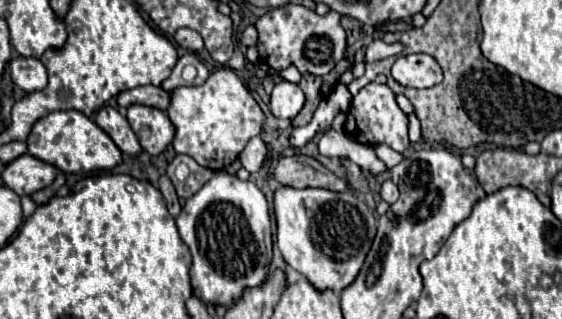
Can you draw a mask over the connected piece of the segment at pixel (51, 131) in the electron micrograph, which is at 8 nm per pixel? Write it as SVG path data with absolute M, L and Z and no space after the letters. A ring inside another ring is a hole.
M54 111L36 121L28 137L28 153L54 165L64 173L112 169L122 163L122 151L116 147L116 143L80 111Z

